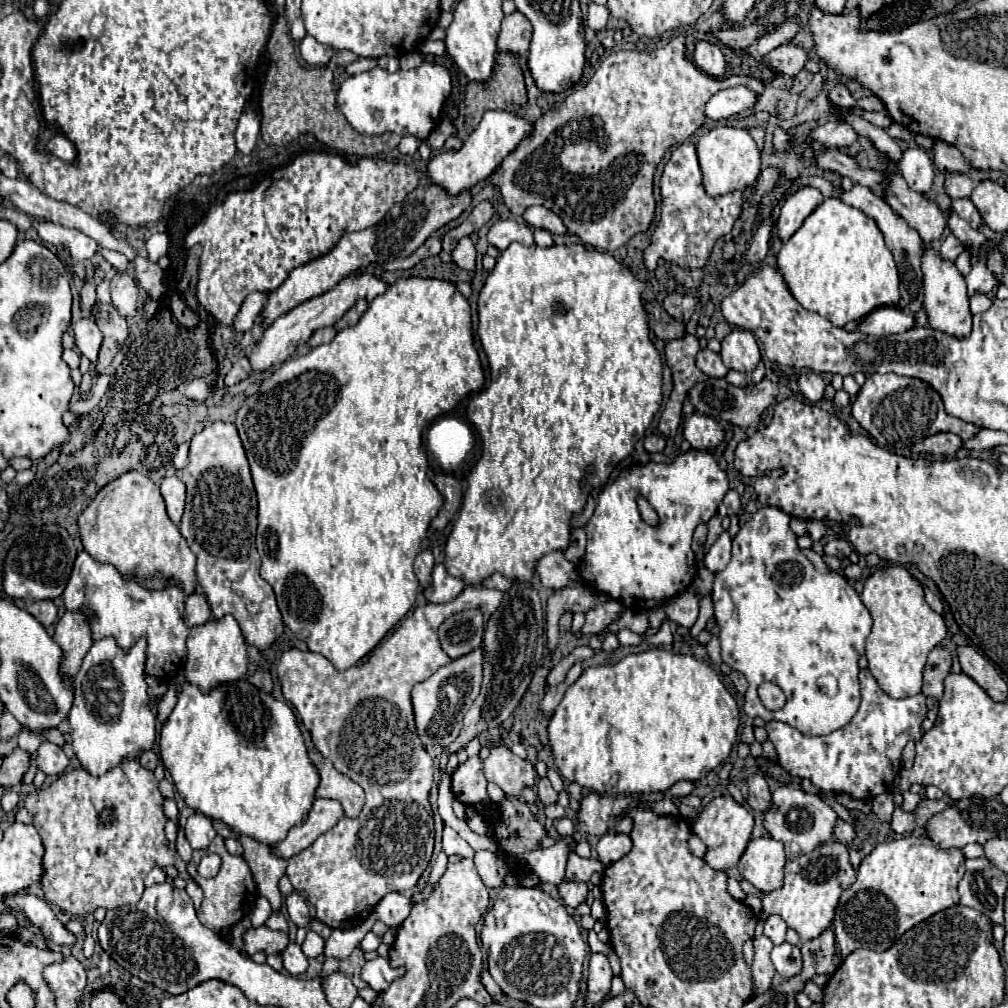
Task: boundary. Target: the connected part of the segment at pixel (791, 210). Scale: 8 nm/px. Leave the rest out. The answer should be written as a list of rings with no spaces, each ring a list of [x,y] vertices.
[[[801,188],[797,190],[793,196],[787,198],[785,206],[781,208],[781,216],[777,220],[777,232],[781,236],[781,240],[789,240],[799,226],[803,224],[803,220],[823,202],[823,196],[817,188]]]

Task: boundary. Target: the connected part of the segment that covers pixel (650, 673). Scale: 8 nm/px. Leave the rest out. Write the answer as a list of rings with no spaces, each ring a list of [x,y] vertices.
[[[653,648],[641,654],[629,654],[627,658],[623,658],[621,662],[613,664],[613,666],[591,666],[587,668],[579,680],[565,692],[561,704],[557,706],[557,710],[553,712],[549,724],[549,744],[555,756],[555,764],[561,772],[563,778],[567,778],[569,782],[577,782],[583,788],[595,790],[599,794],[645,794],[645,792],[667,792],[675,782],[679,780],[699,780],[703,776],[707,776],[711,770],[715,770],[717,766],[725,764],[725,760],[729,758],[729,752],[737,740],[737,730],[739,730],[739,710],[735,700],[731,698],[731,694],[725,690],[725,686],[721,684],[717,672],[705,662],[705,660],[697,660],[689,654],[673,654],[669,650],[663,648]]]

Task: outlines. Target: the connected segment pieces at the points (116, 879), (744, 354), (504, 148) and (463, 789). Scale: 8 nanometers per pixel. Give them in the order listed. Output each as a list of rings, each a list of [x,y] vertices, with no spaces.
[[[125,760],[103,776],[93,776],[85,768],[71,770],[47,788],[29,794],[23,806],[33,814],[33,826],[45,842],[45,874],[41,878],[45,898],[69,914],[87,914],[91,908],[87,898],[95,898],[95,910],[99,906],[119,908],[123,904],[137,904],[145,890],[143,880],[149,870],[155,866],[165,868],[177,860],[177,854],[169,850],[163,832],[167,816],[163,814],[163,794],[159,792],[159,782],[153,772],[143,768],[137,760]]]
[[[733,328],[733,332],[727,334],[721,342],[721,358],[731,370],[751,372],[761,360],[755,336],[747,330]]]
[[[487,110],[479,122],[479,126],[469,134],[469,138],[463,142],[463,146],[459,150],[449,150],[449,152],[441,152],[437,156],[431,158],[429,162],[429,178],[443,186],[449,194],[459,194],[463,190],[473,188],[477,182],[483,182],[501,162],[503,158],[513,152],[519,142],[529,136],[533,130],[533,122],[529,122],[527,118],[515,114],[515,112],[507,112],[507,110]]]
[[[471,756],[465,762],[457,764],[451,774],[451,790],[457,800],[467,806],[477,802],[487,802],[487,780],[483,776],[483,760],[479,756]]]

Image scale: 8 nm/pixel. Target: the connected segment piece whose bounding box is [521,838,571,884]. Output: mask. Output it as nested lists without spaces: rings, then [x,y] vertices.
[[[561,838],[559,842],[555,842],[549,848],[533,850],[533,854],[531,852],[521,854],[521,860],[529,862],[529,866],[533,866],[533,872],[539,876],[541,882],[559,884],[565,876],[569,852],[571,852],[571,844]]]

